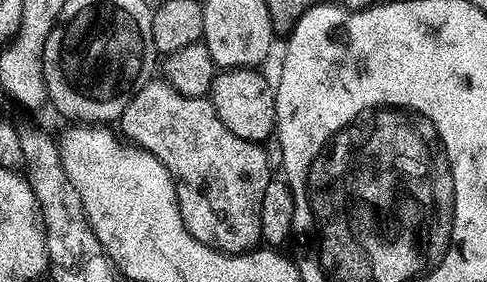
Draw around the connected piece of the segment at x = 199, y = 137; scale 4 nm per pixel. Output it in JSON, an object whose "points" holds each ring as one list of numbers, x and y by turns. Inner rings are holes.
{"points":[[153,79,142,87,142,91,138,91,138,95,134,95,134,99,130,99,130,103,124,108,124,114,118,119,119,125,121,129,119,129,119,132,129,142,139,145,147,153,153,153,168,168,168,174,170,174,172,182,176,185,176,198,178,199,178,207,182,215,182,223,187,227,188,234,191,237,198,239,202,243,206,243,212,249,217,249,220,253,246,253,261,244,260,216,262,215,262,191,266,191,266,183,270,179,268,157,264,154,265,146,254,141,238,139,238,135,234,135,234,131,230,131,230,127,226,127,226,123,222,123,222,119,218,119,218,115,214,111,212,102,208,97,187,97,171,89,167,81]]}

